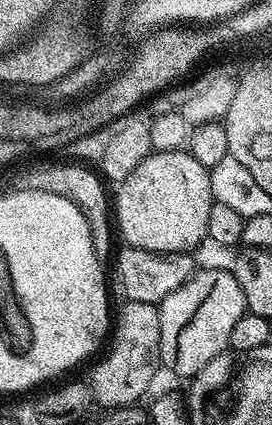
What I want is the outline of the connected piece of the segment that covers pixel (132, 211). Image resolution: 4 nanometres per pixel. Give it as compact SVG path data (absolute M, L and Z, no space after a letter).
M188 151L150 153L116 189L115 225L126 246L156 253L189 253L206 240L207 215L214 202L211 179L209 170Z

